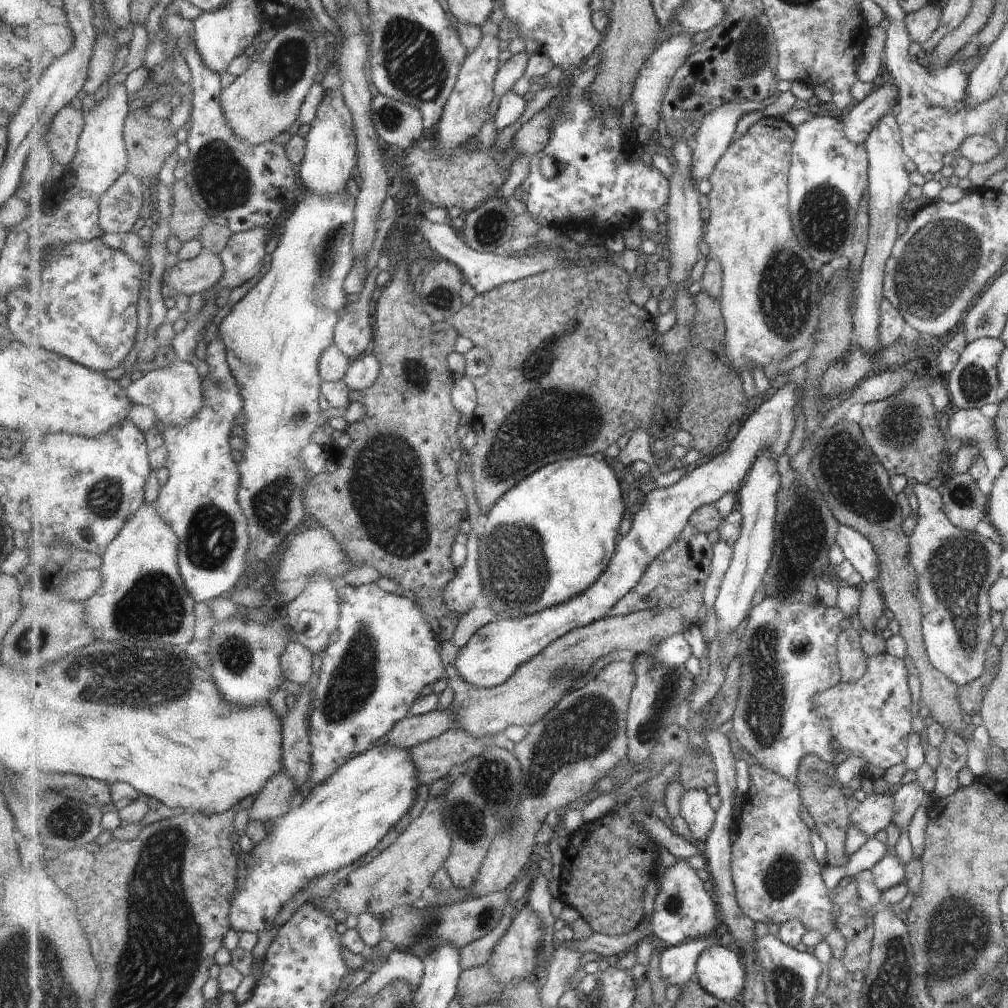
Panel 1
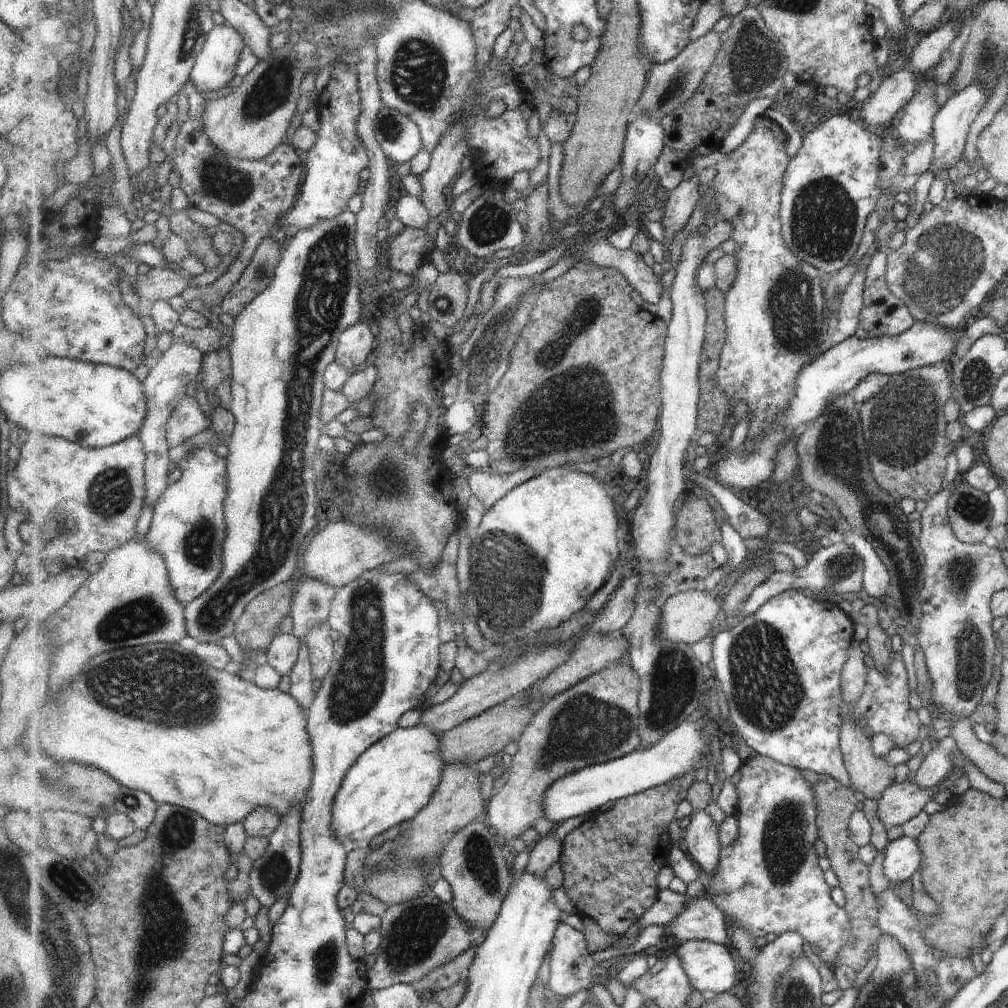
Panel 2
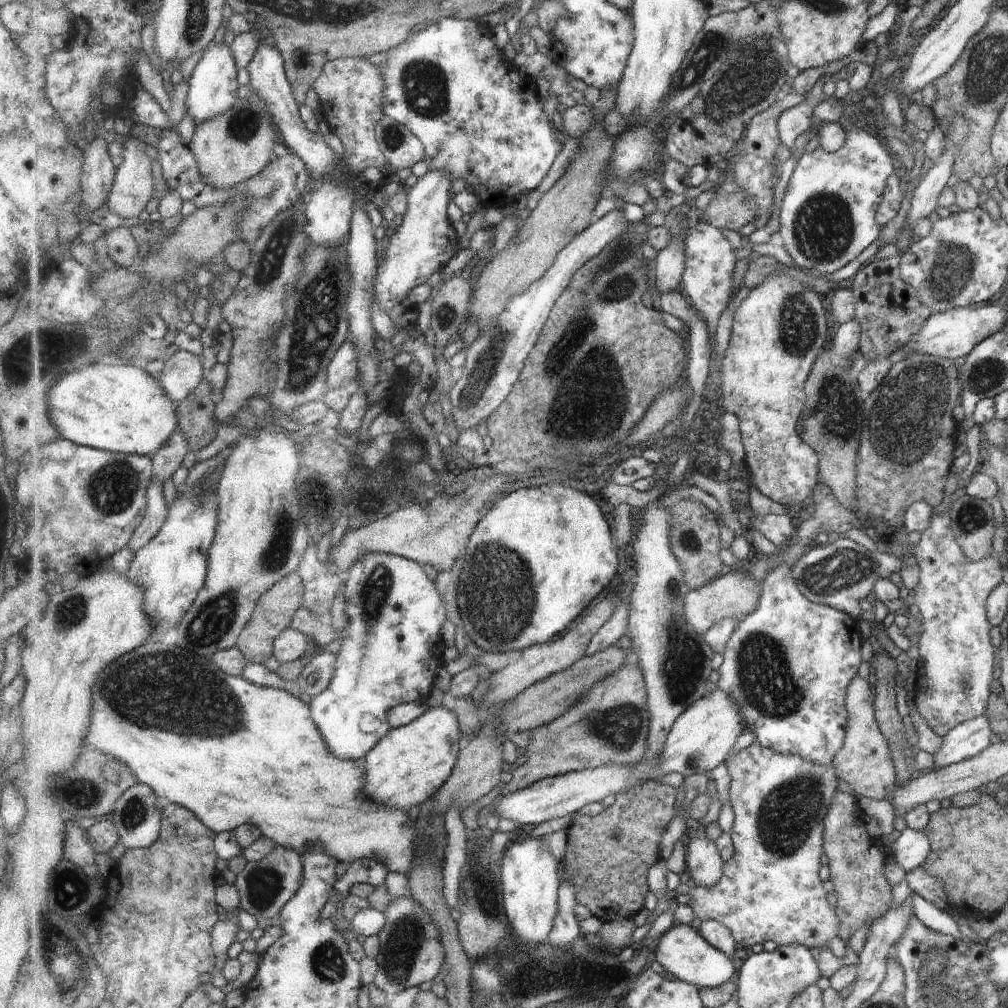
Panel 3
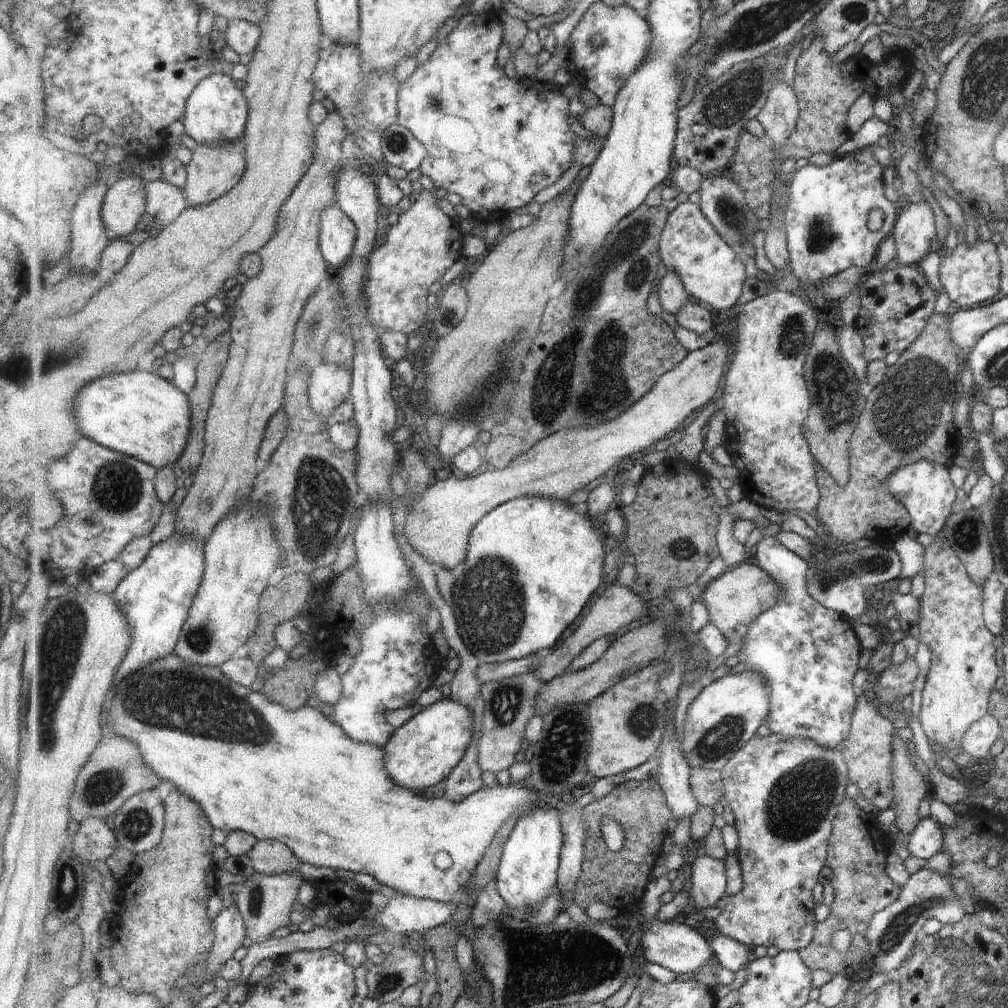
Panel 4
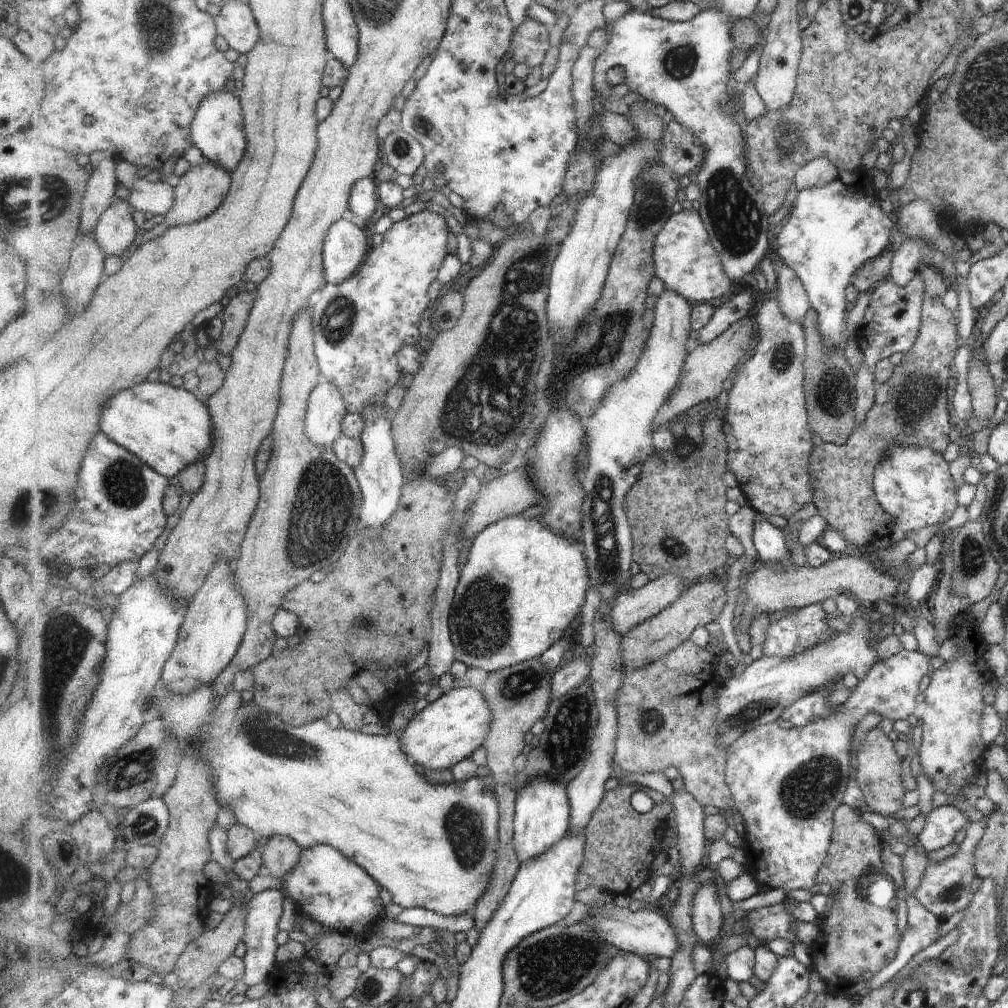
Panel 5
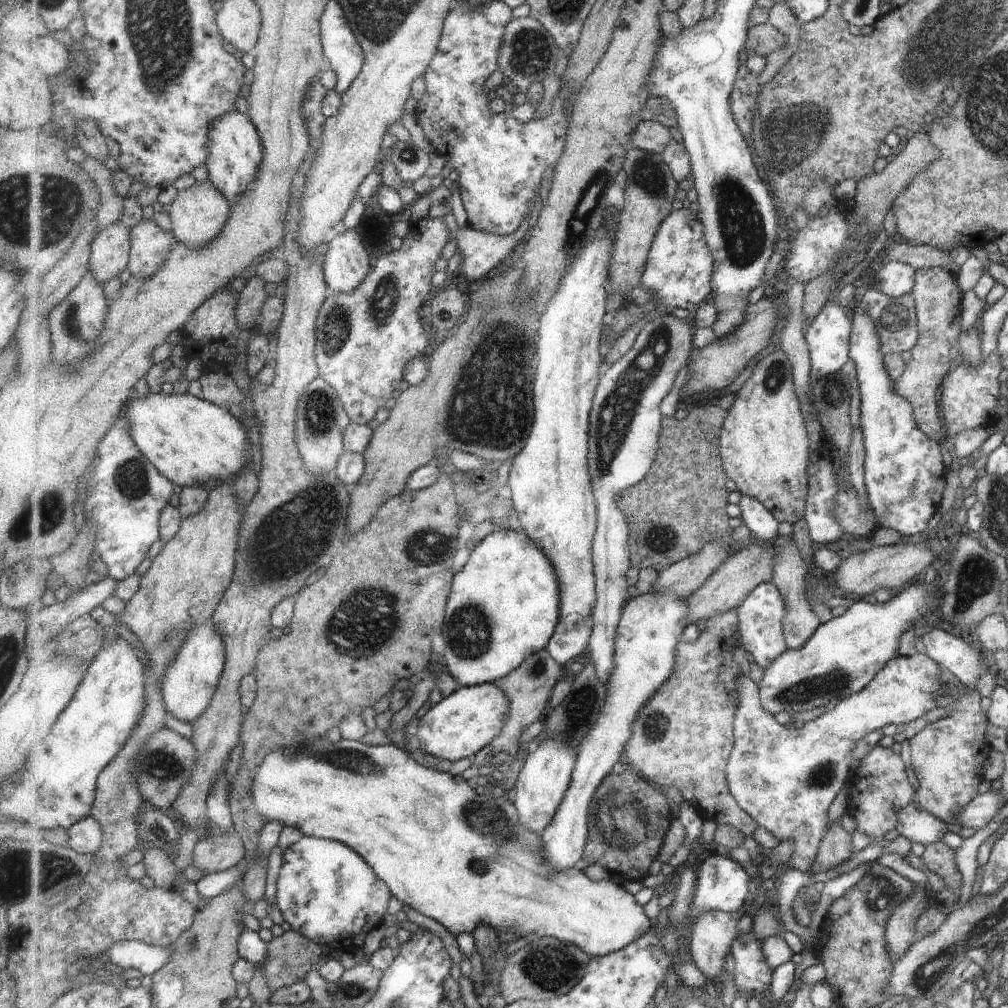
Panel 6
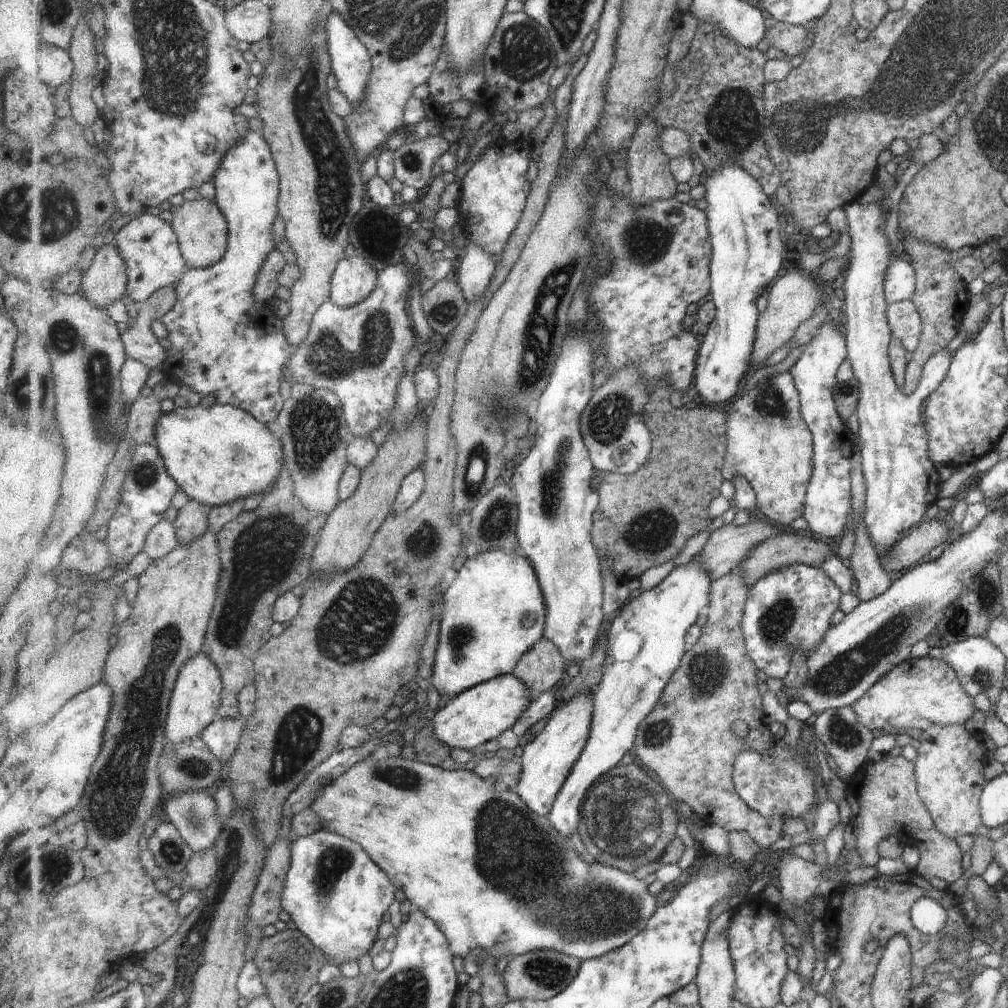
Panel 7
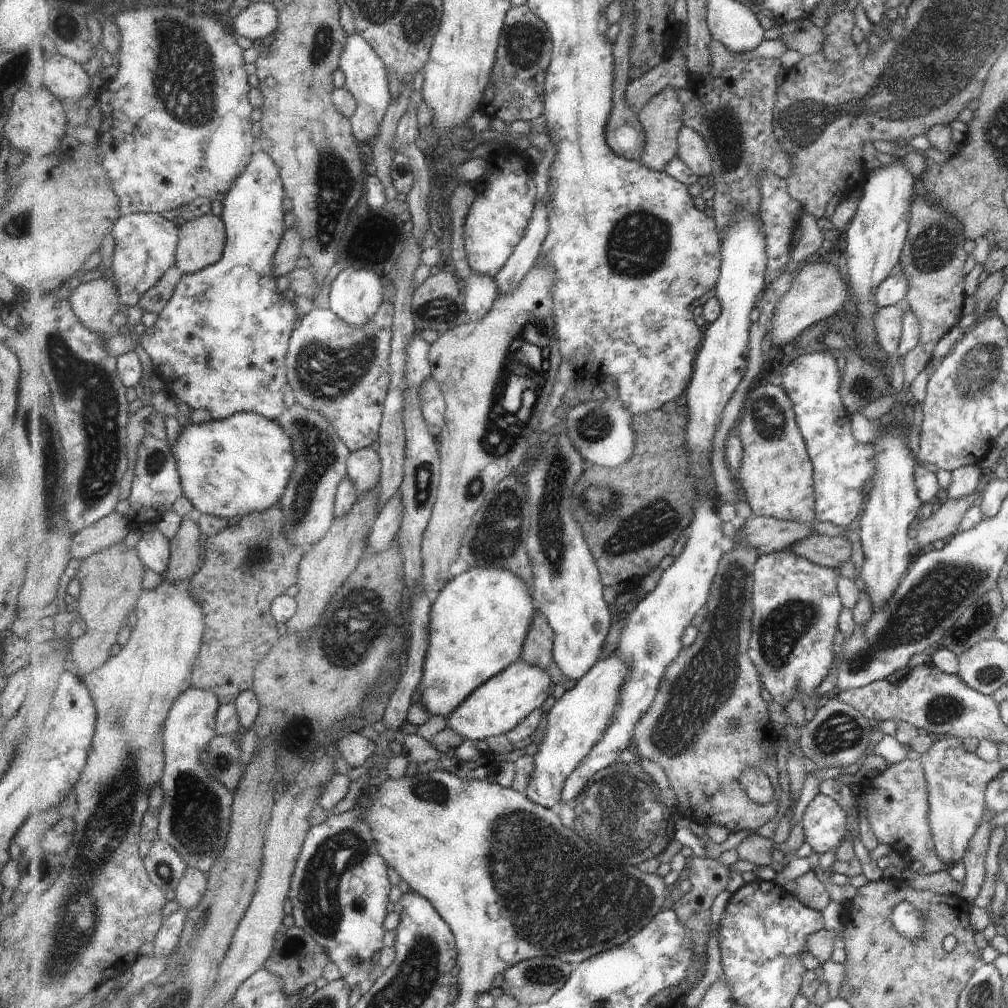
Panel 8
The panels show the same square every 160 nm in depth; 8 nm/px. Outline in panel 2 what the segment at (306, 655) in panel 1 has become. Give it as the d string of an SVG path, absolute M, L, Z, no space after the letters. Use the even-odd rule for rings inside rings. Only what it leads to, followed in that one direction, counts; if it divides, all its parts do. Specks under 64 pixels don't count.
M293 631L281 633L273 639L268 648L268 654L263 660L275 668L279 674L289 676L299 660L300 650L301 639Z

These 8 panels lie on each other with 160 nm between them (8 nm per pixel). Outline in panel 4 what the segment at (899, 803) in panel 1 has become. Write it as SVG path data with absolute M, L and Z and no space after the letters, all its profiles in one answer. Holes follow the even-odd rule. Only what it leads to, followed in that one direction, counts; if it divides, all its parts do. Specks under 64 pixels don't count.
M986 713L977 722L972 722L960 740L959 754L966 754L973 760L982 762L989 756L991 744L1000 736L1000 729L994 716Z

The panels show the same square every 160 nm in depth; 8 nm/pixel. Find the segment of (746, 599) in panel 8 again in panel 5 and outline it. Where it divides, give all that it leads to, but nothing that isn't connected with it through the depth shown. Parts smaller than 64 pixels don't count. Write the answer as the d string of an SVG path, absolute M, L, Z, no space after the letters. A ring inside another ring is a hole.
M690 640L672 650L667 656L649 663L640 669L631 669L618 694L618 735L614 763L630 773L654 773L674 766L682 774L684 786L702 807L719 808L728 820L733 816L736 799L726 781L725 764L727 749L722 749L718 737L718 694L724 683L719 674L721 656L711 654L705 647L697 646Z

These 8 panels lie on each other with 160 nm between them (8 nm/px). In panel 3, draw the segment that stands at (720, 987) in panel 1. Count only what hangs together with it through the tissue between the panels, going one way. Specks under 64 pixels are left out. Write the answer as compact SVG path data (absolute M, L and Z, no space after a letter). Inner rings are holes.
M694 923L675 924L660 938L655 949L655 958L663 969L671 972L677 979L687 981L702 988L717 988L729 982L735 975L735 964L723 951L712 945L697 930Z

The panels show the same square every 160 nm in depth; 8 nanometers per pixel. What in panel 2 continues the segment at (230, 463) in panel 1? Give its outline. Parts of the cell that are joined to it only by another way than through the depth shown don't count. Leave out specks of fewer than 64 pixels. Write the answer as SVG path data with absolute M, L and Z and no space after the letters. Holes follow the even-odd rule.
M202 444L196 450L193 449L187 460L181 461L178 467L182 476L164 490L159 504L154 508L146 538L152 550L164 558L176 597L187 604L211 589L224 568L224 548L228 538L227 518L224 513L224 502L228 498L228 468L225 458L217 456L209 446Z

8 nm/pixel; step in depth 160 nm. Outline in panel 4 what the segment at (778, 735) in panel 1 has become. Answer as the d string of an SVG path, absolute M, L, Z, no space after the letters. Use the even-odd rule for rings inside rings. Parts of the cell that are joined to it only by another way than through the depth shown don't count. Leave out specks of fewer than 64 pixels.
M764 536L755 546L755 557L758 565L763 570L766 570L781 586L782 599L779 603L770 608L767 612L758 616L754 622L749 625L746 645L740 651L739 658L746 664L746 668L753 669L755 672L761 673L766 681L769 681L770 695L772 700L772 709L770 710L769 718L766 722L773 733L777 733L785 738L787 737L811 737L821 746L838 748L848 738L849 718L852 718L852 712L855 710L855 696L853 696L853 688L851 688L851 676L857 670L857 660L859 660L859 642L851 632L851 626L839 616L837 611L822 607L817 599L812 597L808 591L808 570L810 564L798 554L795 554L791 549L788 549L776 536Z

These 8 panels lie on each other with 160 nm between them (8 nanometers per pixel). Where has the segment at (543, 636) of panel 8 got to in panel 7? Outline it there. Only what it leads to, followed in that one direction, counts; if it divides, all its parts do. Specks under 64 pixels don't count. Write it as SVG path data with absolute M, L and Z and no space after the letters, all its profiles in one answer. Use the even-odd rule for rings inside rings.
M544 636L521 657L512 673L530 688L533 700L537 700L563 678L568 665L560 648Z

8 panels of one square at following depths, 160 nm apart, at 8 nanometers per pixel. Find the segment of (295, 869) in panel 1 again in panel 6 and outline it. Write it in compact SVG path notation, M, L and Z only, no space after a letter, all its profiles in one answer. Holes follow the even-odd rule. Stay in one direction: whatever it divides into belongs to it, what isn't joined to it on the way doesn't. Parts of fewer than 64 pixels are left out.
M485 683L471 687L459 686L448 697L430 707L421 718L415 738L433 756L451 761L469 759L501 734L511 705L509 697L497 683Z

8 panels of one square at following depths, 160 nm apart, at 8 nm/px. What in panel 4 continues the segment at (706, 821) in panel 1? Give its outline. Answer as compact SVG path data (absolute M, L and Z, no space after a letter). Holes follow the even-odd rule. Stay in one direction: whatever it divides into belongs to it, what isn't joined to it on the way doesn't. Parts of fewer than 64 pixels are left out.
M705 854L691 865L691 904L701 908L713 908L721 898L729 895L728 867L724 860Z

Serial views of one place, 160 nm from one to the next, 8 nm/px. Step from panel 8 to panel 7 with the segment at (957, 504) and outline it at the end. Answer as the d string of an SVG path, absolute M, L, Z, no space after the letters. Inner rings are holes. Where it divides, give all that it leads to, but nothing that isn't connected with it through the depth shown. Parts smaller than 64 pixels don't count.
M925 517L910 530L907 536L899 537L887 553L879 556L879 564L889 576L903 568L909 568L911 564L919 564L925 553L947 538L947 528L938 518Z

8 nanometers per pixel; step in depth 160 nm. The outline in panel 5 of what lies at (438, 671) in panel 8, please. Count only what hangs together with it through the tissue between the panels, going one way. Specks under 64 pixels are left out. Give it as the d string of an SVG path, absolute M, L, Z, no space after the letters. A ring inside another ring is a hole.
M510 516L489 525L470 546L449 617L455 658L467 668L481 668L491 674L532 658L540 658L579 619L590 587L587 556L583 543L561 535L538 518Z

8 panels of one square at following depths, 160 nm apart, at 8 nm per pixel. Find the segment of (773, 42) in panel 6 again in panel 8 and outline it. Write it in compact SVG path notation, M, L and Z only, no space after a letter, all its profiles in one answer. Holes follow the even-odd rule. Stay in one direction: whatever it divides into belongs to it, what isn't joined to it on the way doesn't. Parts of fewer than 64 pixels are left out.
M809 19L780 23L780 39L790 48L803 56L818 53L825 42L822 28Z

